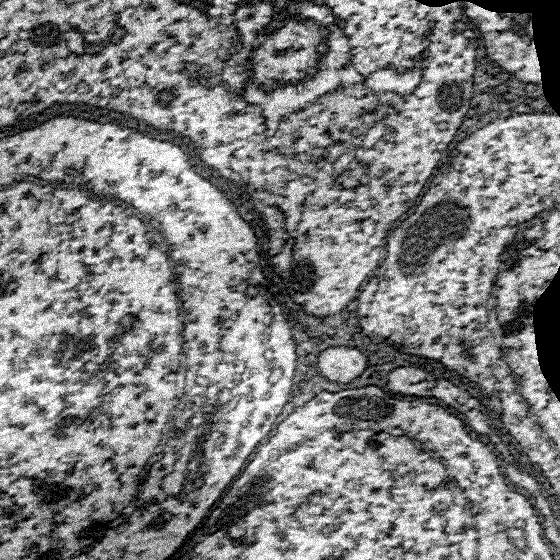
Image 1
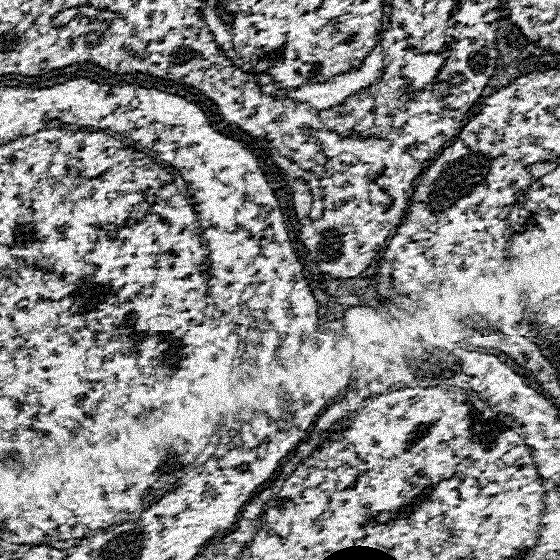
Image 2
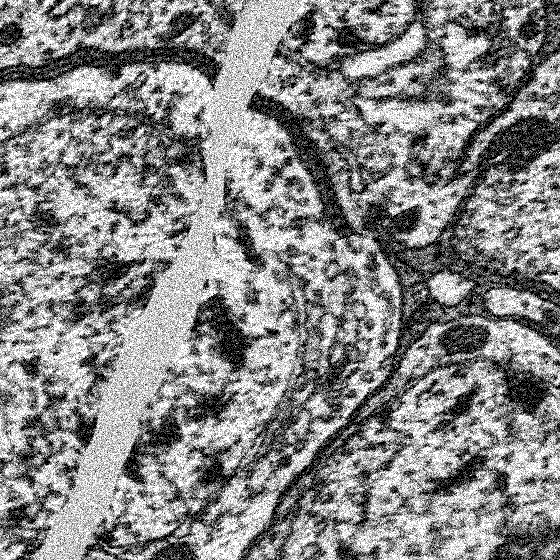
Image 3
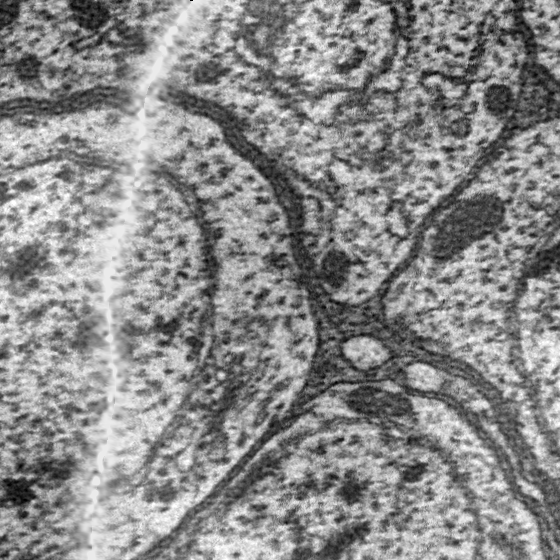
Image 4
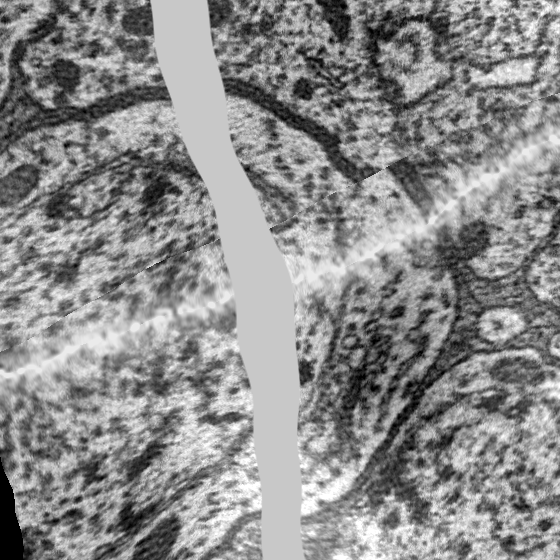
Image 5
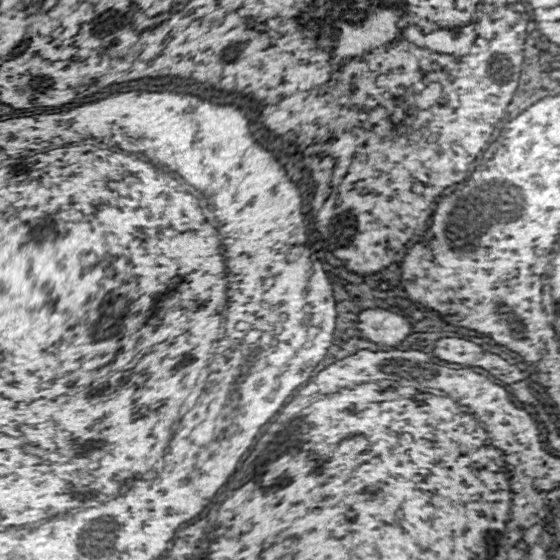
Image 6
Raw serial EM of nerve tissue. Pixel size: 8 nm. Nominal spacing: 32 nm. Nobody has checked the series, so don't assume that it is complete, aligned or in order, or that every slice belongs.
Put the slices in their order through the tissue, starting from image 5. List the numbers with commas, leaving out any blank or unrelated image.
5, 6, 1, 4, 2, 3

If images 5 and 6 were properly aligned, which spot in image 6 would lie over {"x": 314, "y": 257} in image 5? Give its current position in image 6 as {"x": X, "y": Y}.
{"x": 197, "y": 257}

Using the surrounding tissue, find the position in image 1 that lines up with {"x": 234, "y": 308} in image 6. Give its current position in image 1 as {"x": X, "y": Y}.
{"x": 189, "y": 359}

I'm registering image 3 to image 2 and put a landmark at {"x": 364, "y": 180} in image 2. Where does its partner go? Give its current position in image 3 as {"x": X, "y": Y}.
{"x": 405, "y": 151}

